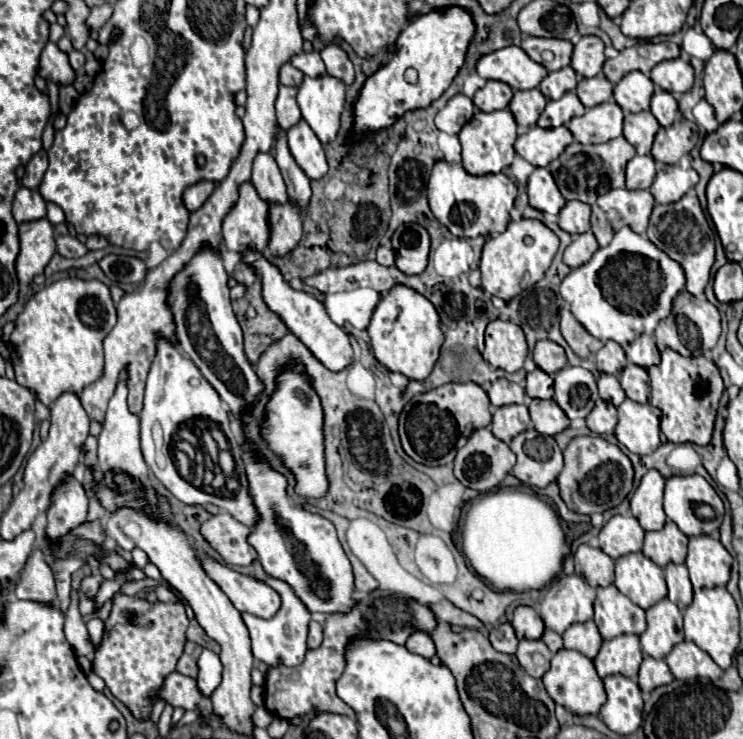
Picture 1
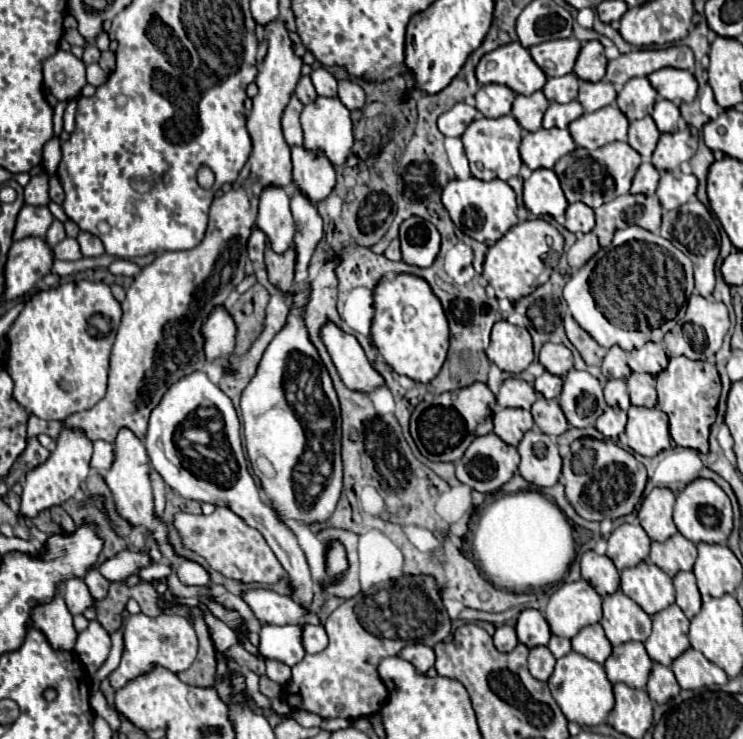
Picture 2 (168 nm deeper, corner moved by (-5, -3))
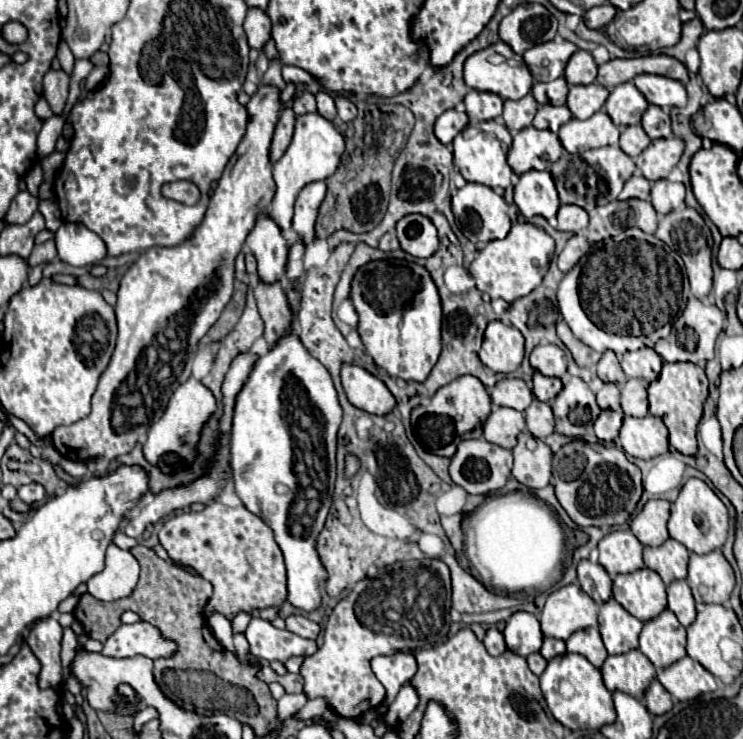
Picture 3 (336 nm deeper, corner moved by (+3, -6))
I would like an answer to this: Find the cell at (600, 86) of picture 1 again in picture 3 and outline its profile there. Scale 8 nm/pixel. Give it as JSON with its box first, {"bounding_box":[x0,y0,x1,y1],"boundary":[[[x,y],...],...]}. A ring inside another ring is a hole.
{"bounding_box":[566,82,610,120],"boundary":[[[596,82],[588,84],[588,86],[572,86],[570,84],[566,106],[574,114],[574,118],[586,120],[586,118],[596,114],[604,106],[608,94],[610,92],[604,86],[596,84]]]}

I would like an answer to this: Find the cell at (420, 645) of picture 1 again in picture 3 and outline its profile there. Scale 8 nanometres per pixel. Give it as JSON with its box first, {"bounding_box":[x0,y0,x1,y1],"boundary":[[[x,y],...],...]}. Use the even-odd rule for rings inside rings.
{"bounding_box":[372,652,418,704],"boundary":[[[396,652],[392,656],[376,656],[372,660],[372,672],[386,688],[386,704],[392,704],[402,684],[408,682],[416,670],[418,664],[412,652]]]}

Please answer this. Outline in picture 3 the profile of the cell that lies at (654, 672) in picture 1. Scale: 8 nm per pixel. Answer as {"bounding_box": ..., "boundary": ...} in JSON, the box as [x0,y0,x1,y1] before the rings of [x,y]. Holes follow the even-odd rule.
{"bounding_box":[642,680,674,716],"boundary":[[[652,680],[652,682],[650,682],[650,686],[646,688],[646,694],[644,694],[642,702],[644,702],[644,706],[648,708],[648,712],[654,714],[654,716],[668,712],[670,706],[674,704],[670,692],[668,692],[658,680]]]}

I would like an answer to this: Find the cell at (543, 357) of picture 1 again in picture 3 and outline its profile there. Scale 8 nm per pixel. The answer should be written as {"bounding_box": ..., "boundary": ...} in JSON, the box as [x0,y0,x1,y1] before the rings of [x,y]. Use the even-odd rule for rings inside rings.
{"bounding_box":[530,344,566,376],"boundary":[[[546,344],[546,346],[536,346],[530,354],[530,364],[534,370],[538,370],[544,376],[564,376],[566,372],[566,356],[564,352],[554,346],[554,344]]]}

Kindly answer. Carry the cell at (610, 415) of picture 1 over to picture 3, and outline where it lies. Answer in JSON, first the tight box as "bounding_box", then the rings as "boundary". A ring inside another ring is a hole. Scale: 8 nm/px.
{"bounding_box":[593,410,622,442],"boundary":[[[602,410],[593,423],[593,430],[599,441],[614,442],[618,438],[622,422],[622,411]]]}

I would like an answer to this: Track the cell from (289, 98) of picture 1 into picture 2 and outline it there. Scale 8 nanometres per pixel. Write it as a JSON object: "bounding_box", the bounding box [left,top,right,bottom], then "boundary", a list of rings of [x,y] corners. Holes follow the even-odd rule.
{"bounding_box":[282,95,302,147],"boundary":[[[292,95],[284,115],[282,115],[282,129],[284,129],[284,139],[290,147],[296,147],[296,145],[302,145],[302,127],[300,127],[300,111],[302,111],[302,103],[298,101],[296,95]]]}

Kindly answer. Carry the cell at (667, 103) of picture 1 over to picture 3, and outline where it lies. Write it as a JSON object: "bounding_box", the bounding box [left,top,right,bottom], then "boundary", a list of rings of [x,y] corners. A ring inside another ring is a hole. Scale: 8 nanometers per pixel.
{"bounding_box":[642,104,672,140],"boundary":[[[650,104],[642,116],[642,128],[646,130],[646,134],[656,140],[656,138],[672,138],[672,130],[670,130],[670,116],[660,108]]]}

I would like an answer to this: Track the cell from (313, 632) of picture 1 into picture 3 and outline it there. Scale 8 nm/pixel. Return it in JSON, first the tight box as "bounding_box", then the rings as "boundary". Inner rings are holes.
{"bounding_box":[244,618,318,662],"boundary":[[[252,618],[244,636],[250,644],[250,654],[268,662],[284,662],[292,656],[310,656],[318,650],[316,640],[302,638],[288,630],[278,630],[262,618]]]}

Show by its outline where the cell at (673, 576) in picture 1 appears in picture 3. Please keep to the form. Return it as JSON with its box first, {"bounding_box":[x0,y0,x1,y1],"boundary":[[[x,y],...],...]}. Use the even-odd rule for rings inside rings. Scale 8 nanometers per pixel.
{"bounding_box":[668,580,696,626],"boundary":[[[674,580],[668,584],[668,608],[676,614],[682,626],[690,626],[696,618],[694,598],[686,580]]]}

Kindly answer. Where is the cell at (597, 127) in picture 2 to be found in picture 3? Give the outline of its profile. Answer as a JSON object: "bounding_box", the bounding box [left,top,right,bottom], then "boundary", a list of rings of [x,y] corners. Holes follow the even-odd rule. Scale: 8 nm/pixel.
{"bounding_box":[558,110,620,154],"boundary":[[[604,110],[596,112],[588,120],[570,118],[558,130],[560,142],[570,154],[584,152],[584,150],[590,150],[590,148],[616,146],[618,134],[620,134],[618,126],[612,122],[612,118]]]}

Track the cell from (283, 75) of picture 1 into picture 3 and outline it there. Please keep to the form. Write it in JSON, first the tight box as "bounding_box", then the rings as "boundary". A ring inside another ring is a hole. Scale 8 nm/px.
{"bounding_box":[294,92,316,114],"boundary":[[[302,92],[294,98],[294,112],[296,114],[306,114],[306,112],[314,112],[316,110],[316,100],[314,100],[314,94],[310,92]]]}

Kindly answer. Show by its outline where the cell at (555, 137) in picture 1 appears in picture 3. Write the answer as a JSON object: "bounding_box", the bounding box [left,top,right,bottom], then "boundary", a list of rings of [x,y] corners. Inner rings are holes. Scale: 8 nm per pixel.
{"bounding_box":[508,126,564,174],"boundary":[[[528,126],[514,136],[508,150],[508,164],[516,174],[524,174],[528,170],[550,170],[562,152],[564,148],[558,134]]]}

